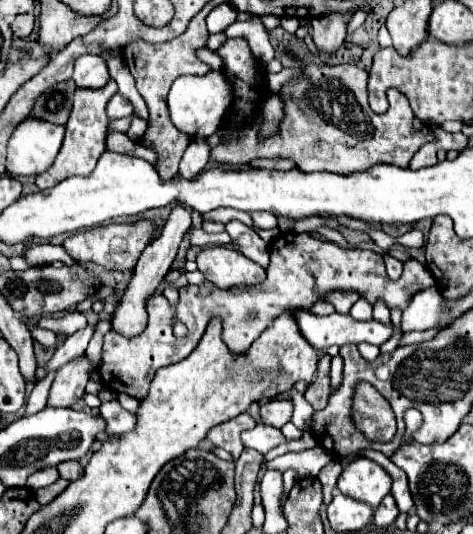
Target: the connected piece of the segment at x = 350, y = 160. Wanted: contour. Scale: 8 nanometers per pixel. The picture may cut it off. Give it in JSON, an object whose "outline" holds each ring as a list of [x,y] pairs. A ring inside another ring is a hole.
{"outline":[[[307,63],[303,67],[301,75],[291,79],[289,83],[285,83],[279,91],[279,95],[283,99],[283,117],[281,117],[277,133],[261,139],[259,131],[257,131],[261,127],[261,115],[257,115],[249,125],[245,125],[245,129],[241,129],[241,135],[235,141],[225,141],[225,143],[219,143],[217,147],[213,147],[211,161],[221,163],[221,165],[245,165],[255,157],[283,157],[283,159],[295,161],[295,165],[305,173],[327,171],[327,173],[347,173],[349,175],[351,171],[353,173],[365,171],[377,163],[391,163],[397,167],[409,167],[411,157],[421,149],[421,145],[435,141],[431,127],[413,115],[413,111],[409,109],[407,97],[401,95],[397,89],[387,91],[389,109],[383,115],[373,113],[369,107],[369,101],[367,101],[367,77],[369,77],[369,73],[365,69],[359,69],[357,65],[351,65],[351,63],[343,63],[343,65],[315,65],[315,63],[311,63],[309,65]],[[303,109],[347,109],[347,119],[351,119],[351,121],[347,121],[347,131],[343,131],[339,125],[327,123],[321,117],[321,113],[313,113],[313,111],[305,113]]]}

